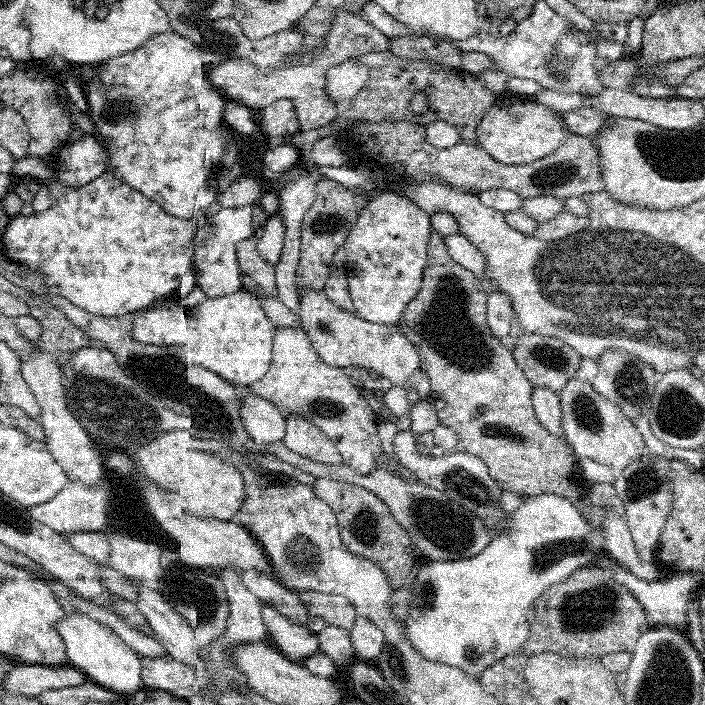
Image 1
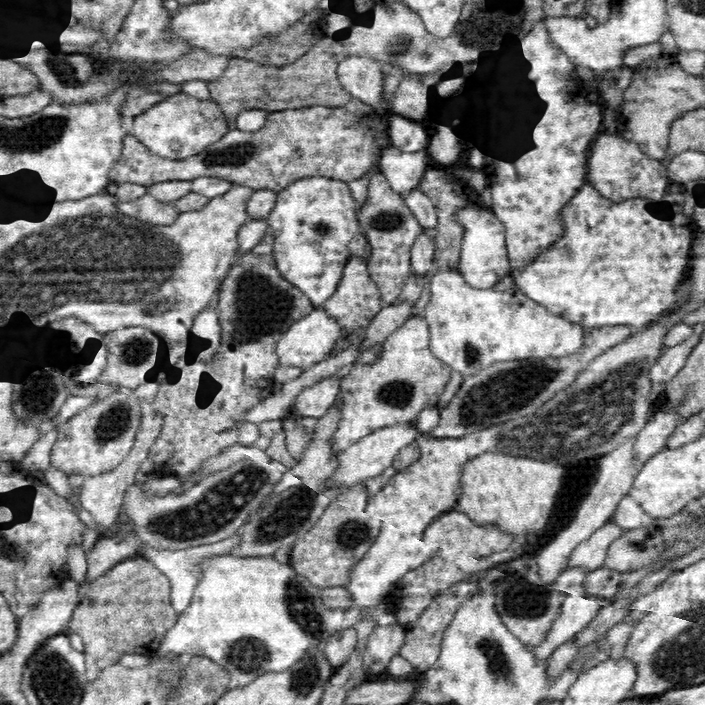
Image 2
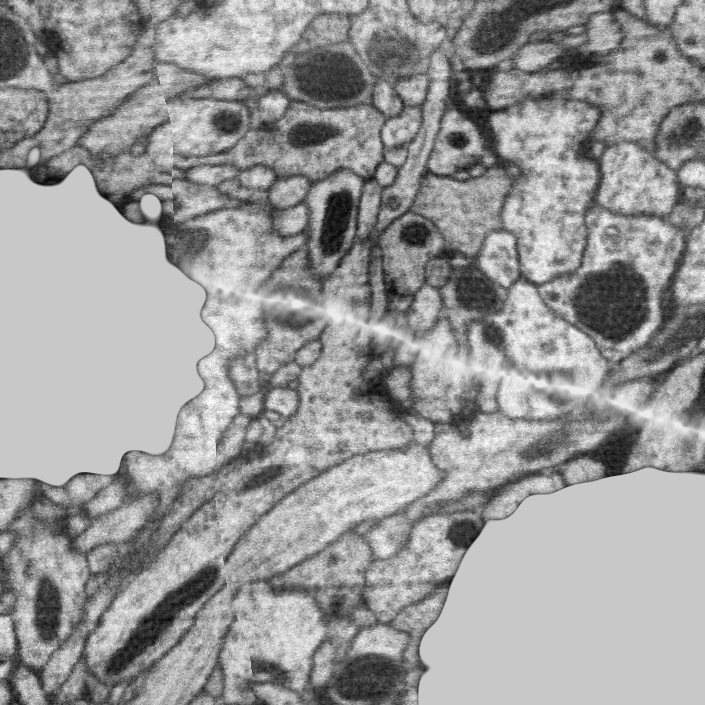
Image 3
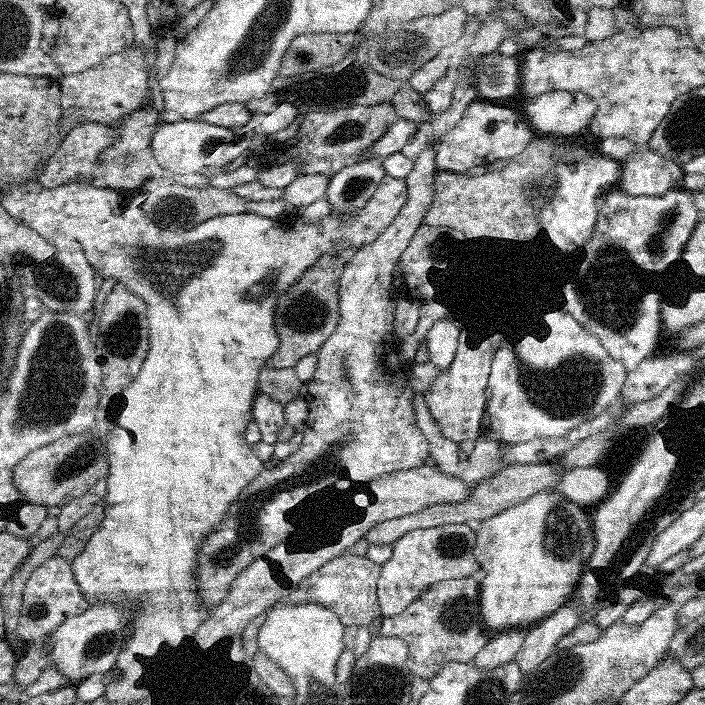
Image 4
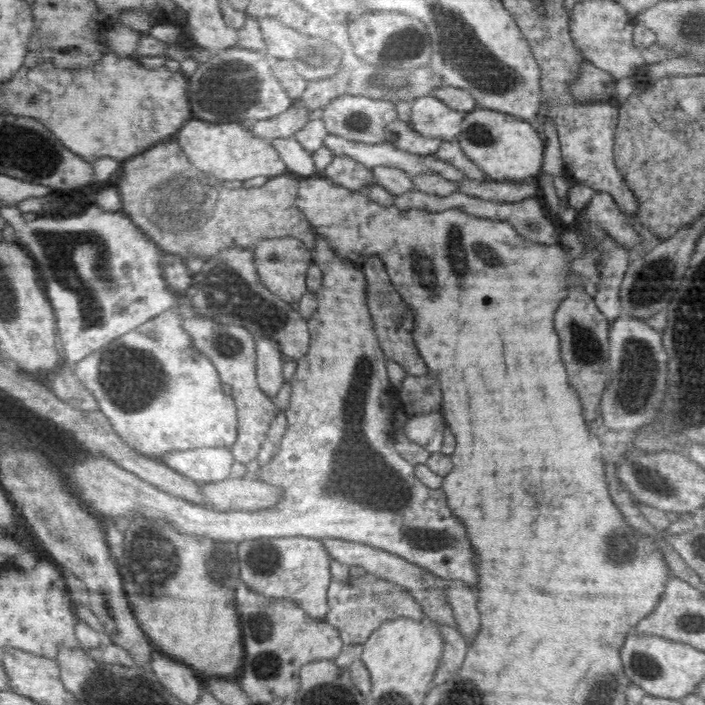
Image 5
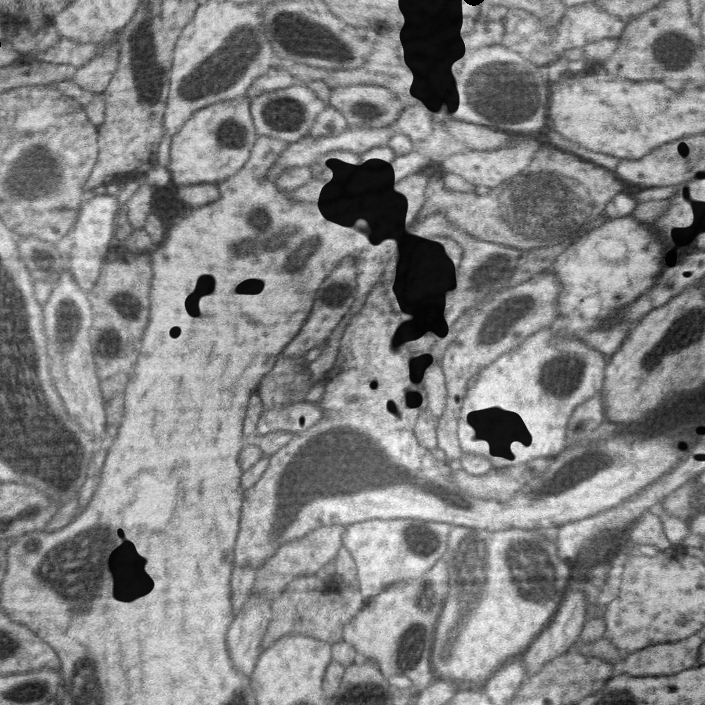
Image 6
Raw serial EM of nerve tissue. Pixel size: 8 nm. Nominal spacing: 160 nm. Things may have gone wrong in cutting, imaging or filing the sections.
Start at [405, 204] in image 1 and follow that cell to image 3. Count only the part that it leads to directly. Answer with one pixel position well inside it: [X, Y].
[333, 205]

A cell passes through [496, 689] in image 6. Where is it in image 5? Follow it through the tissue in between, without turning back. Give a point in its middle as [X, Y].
[178, 680]

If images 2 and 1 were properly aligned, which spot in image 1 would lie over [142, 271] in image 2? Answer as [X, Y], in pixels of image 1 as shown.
[553, 284]

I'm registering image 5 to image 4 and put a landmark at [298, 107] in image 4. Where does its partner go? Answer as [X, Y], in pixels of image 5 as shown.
[422, 105]

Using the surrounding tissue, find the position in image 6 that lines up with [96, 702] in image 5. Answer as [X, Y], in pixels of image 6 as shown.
[594, 683]

